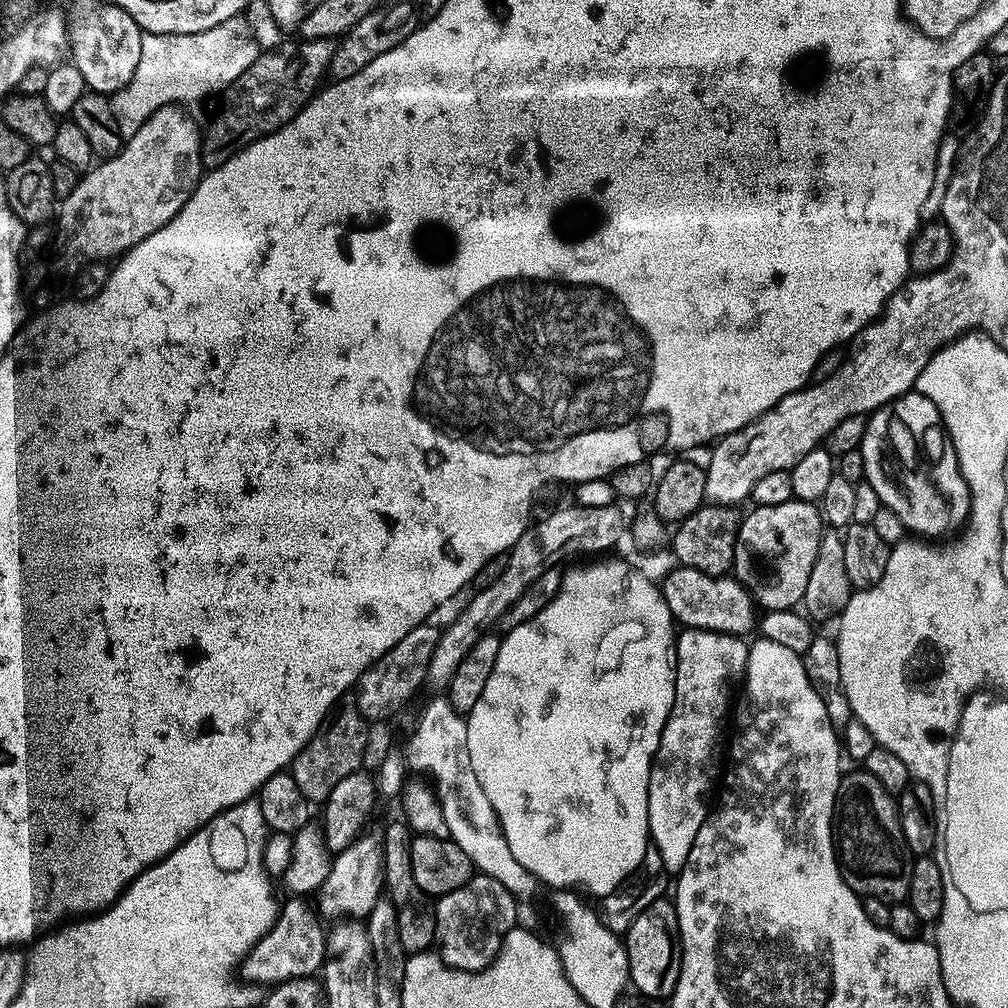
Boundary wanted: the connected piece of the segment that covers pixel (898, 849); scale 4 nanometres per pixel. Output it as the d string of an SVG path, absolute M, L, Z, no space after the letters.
M841 782L838 786L836 814L832 822L832 843L836 845L836 861L846 886L850 886L850 890L854 890L857 896L878 898L882 902L896 906L899 905L899 900L901 903L908 899L914 857L908 851L900 829L900 810L897 797L893 793L887 792L878 783L867 783Z

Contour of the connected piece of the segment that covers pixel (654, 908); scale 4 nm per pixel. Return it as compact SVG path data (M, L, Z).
M661 898L650 902L642 914L632 920L632 925L622 936L628 955L628 979L633 989L637 988L652 1000L667 1001L676 989L680 973L680 931L676 905L671 899Z

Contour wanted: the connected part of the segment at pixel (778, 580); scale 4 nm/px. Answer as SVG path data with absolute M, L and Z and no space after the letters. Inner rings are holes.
M793 498L790 502L782 502L782 506L753 507L752 513L741 519L736 535L731 575L747 595L749 592L761 604L761 609L770 612L787 612L803 601L806 582L810 578L810 570L814 567L814 558L818 558L820 533L826 528L819 507L815 503L807 504L800 499Z

